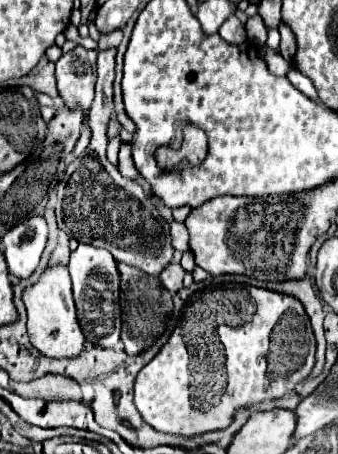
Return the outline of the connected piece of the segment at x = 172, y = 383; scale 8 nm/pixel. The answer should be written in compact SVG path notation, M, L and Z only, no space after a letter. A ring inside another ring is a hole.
M208 285L200 291L192 293L192 299L186 301L182 317L178 327L172 331L172 335L168 337L168 341L162 345L162 349L158 351L158 355L146 365L142 367L142 371L136 375L134 381L134 403L142 415L142 419L146 423L150 423L154 429L164 431L164 433L176 433L176 435L198 435L210 429L220 429L220 427L228 427L232 421L232 415L236 413L236 409L240 407L250 407L256 405L264 399L276 399L276 397L284 397L286 393L294 391L296 383L304 381L314 365L314 351L316 351L316 339L314 339L314 331L310 325L310 317L306 315L304 305L300 303L300 299L296 299L294 295L288 293L280 293L280 291L272 291L272 289L262 289L262 287L252 287L252 285L244 285L244 287L224 287L224 285Z

